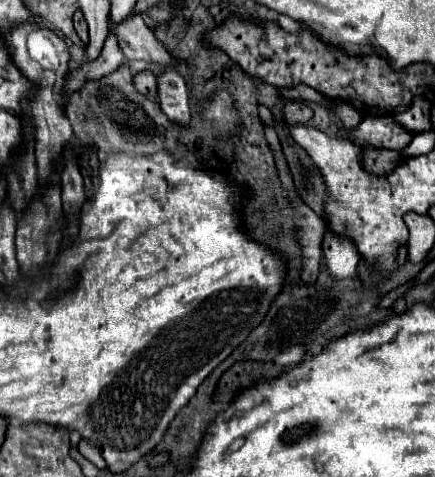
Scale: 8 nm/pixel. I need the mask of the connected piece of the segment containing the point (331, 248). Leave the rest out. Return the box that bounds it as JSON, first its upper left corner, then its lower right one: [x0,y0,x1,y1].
[323,233,359,279]

